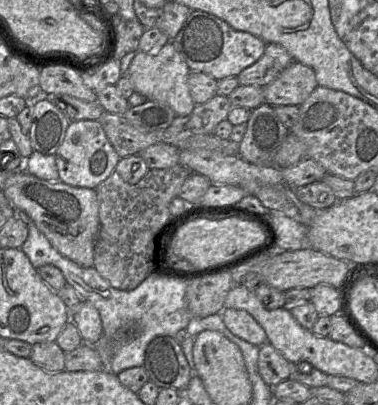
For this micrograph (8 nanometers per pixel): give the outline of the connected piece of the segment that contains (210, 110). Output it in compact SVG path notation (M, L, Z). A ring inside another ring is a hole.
M216 94L207 102L195 105L187 128L198 134L213 134L216 125L227 119L232 108L228 96Z

